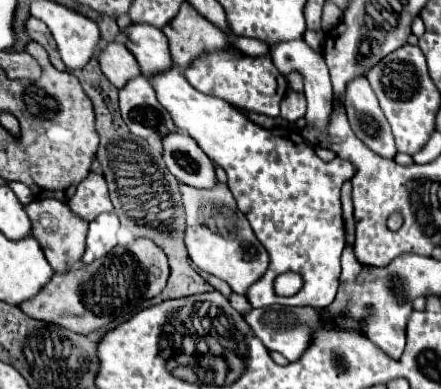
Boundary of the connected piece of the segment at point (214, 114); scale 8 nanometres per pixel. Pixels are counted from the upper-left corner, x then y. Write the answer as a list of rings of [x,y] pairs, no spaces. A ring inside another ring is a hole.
[[[178,66],[162,72],[162,76],[150,78],[150,82],[158,102],[170,112],[178,130],[192,136],[206,156],[226,170],[228,188],[238,208],[246,214],[254,234],[270,254],[266,274],[252,284],[246,294],[248,302],[254,308],[270,304],[330,306],[336,298],[340,254],[346,244],[340,188],[354,176],[354,166],[342,158],[322,162],[304,142],[300,132],[280,126],[266,130],[232,104],[226,104],[226,100],[198,92],[188,84]],[[284,272],[296,272],[304,280],[300,292],[290,298],[274,292],[274,280]]]

